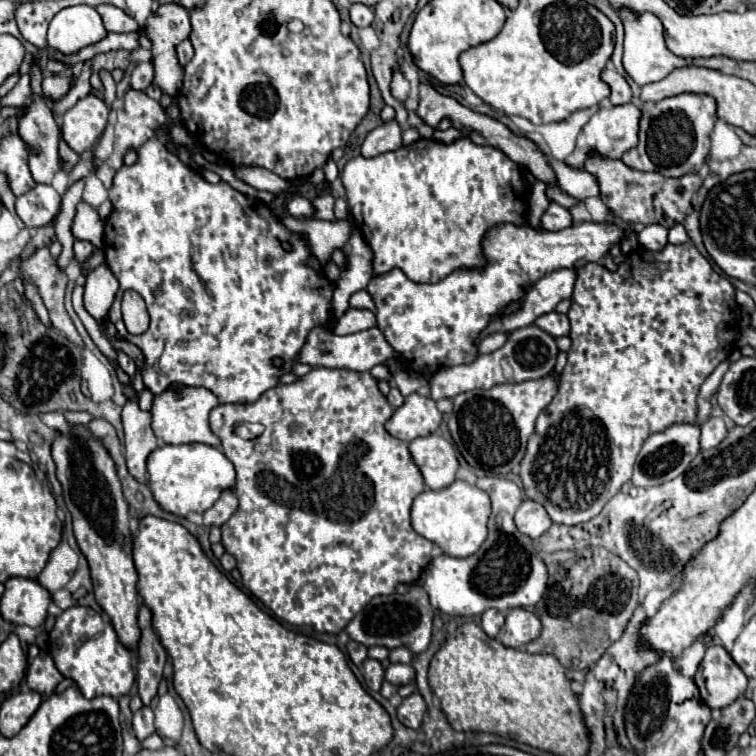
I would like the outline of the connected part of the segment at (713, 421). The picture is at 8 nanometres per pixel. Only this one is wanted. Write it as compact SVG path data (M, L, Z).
M711 416L701 424L701 448L713 448L727 436L727 428L721 416Z

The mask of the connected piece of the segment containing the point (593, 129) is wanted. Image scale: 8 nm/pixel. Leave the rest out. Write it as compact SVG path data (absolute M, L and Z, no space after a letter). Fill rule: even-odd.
M619 104L611 108L599 108L599 112L583 126L579 138L577 138L577 148L573 150L571 156L567 156L567 164L573 168L583 168L583 160L587 158L587 152L595 148L595 152L603 152L603 156L611 158L621 158L623 152L635 148L639 142L637 132L639 132L639 118L641 118L641 108L635 104Z

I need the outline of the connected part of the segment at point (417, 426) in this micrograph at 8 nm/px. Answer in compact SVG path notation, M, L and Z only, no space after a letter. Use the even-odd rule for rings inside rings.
M411 394L405 398L405 404L395 410L391 420L385 424L385 430L403 440L411 442L419 436L433 434L441 424L441 412L429 396Z

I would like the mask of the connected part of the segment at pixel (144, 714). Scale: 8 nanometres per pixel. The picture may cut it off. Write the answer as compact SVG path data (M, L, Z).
M143 706L141 710L137 710L133 714L133 730L135 730L135 736L139 742L143 742L147 736L151 736L155 732L151 706Z

